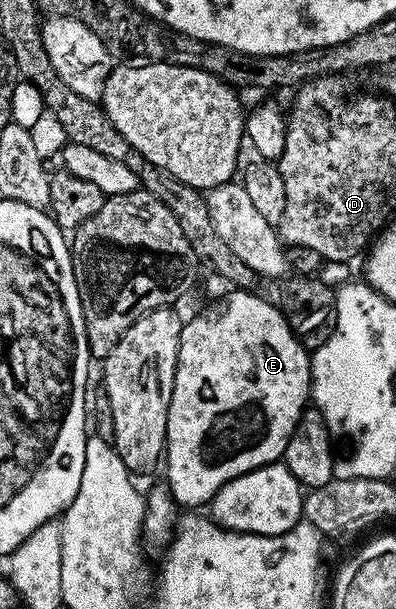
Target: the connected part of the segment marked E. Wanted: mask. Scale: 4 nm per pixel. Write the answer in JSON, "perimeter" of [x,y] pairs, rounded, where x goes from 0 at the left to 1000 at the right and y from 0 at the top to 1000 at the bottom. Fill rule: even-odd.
{"perimeter":[[[629,475],[581,479],[513,506],[490,524],[470,522],[457,539],[412,749],[422,798],[457,836],[535,828],[548,805],[593,783],[702,759],[785,655],[785,583],[750,558],[707,502],[687,504]]]}

